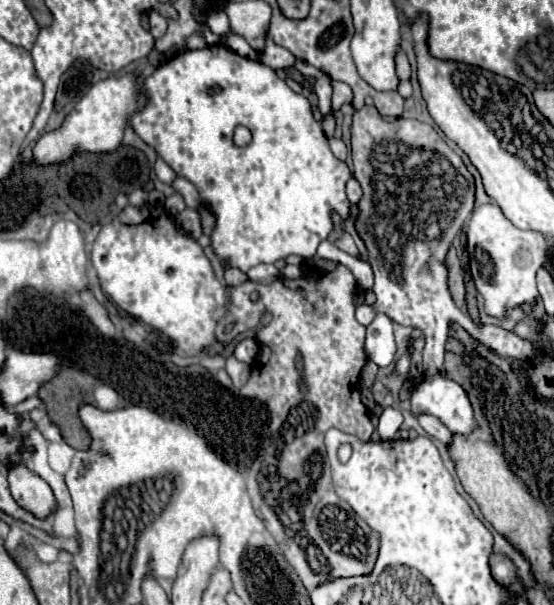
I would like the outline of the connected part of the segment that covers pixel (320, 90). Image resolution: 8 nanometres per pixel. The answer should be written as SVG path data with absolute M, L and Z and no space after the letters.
M321 71L321 75L313 83L313 89L315 89L317 97L319 97L319 109L321 109L321 113L327 113L329 107L331 107L331 93L333 93L331 77Z

